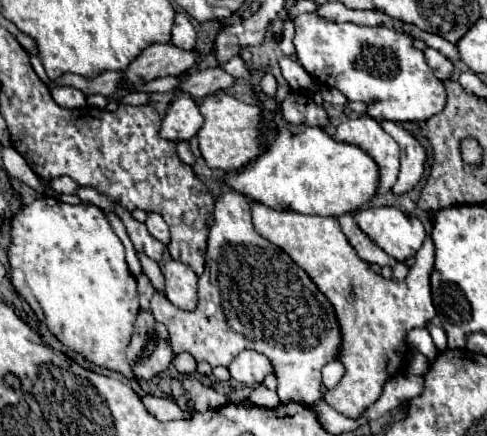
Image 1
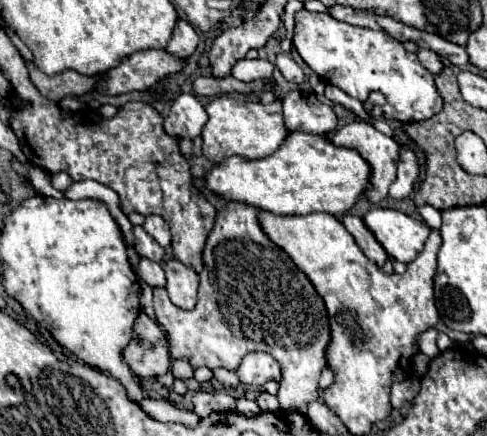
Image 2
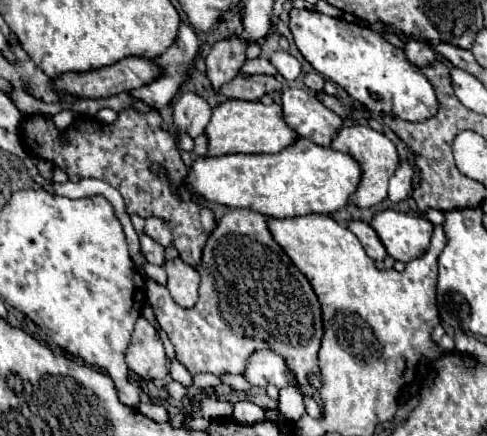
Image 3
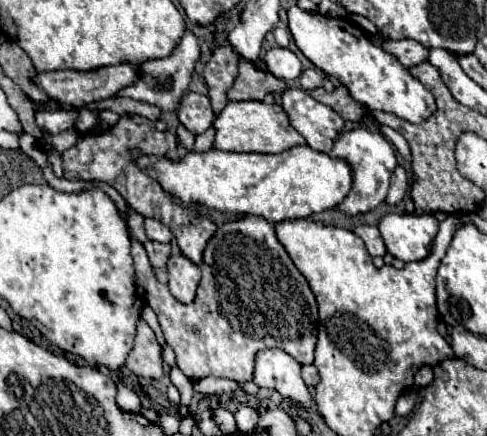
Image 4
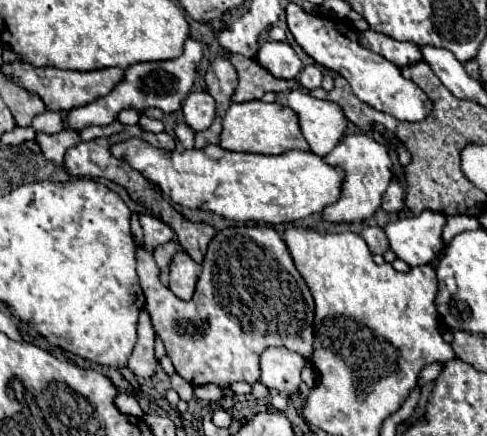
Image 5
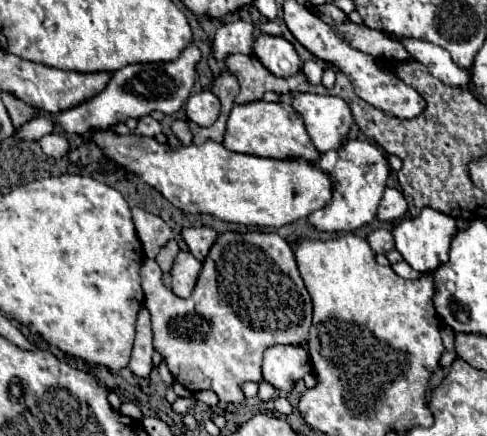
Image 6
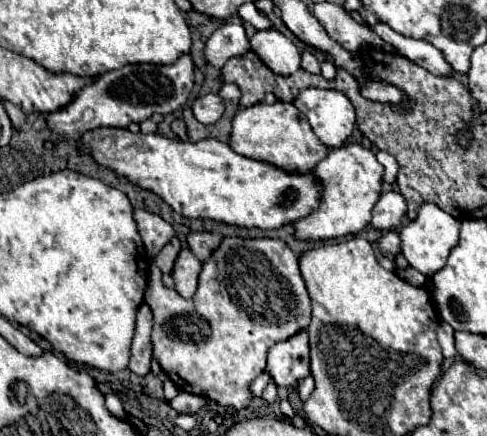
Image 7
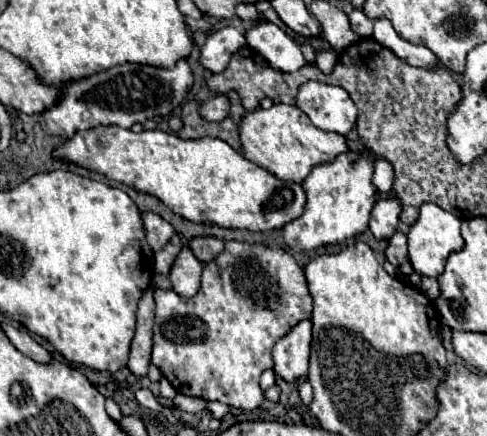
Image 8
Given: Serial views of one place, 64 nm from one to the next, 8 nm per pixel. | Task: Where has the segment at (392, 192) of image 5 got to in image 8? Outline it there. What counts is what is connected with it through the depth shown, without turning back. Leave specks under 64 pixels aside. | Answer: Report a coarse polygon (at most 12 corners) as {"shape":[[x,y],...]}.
{"shape":[[396,198],[376,202],[370,232],[388,240],[398,228],[400,202]]}

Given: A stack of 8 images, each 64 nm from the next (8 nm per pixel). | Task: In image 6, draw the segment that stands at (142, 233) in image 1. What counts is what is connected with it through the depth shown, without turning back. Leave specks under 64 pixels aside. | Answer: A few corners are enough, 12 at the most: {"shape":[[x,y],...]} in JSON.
{"shape":[[170,240],[158,252],[156,262],[162,272],[170,272],[178,242]]}

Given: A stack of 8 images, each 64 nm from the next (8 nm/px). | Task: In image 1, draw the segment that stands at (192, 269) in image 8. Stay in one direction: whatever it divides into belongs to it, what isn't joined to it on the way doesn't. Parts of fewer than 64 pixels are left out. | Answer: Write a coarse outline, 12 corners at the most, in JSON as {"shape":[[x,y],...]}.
{"shape":[[178,260],[164,262],[168,300],[194,310],[198,276]]}

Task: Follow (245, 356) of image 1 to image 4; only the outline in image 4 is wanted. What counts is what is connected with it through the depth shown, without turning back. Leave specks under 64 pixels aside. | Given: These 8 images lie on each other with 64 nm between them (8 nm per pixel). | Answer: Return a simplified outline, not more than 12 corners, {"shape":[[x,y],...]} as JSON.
{"shape":[[284,350],[256,354],[254,382],[298,400],[306,410],[312,396],[300,364]]}

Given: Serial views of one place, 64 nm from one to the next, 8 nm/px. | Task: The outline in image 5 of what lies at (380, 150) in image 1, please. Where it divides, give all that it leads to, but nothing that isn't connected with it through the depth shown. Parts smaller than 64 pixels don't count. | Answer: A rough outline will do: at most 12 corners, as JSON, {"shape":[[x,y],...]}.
{"shape":[[350,134],[324,162],[344,170],[330,224],[372,218],[392,180],[388,146]]}

